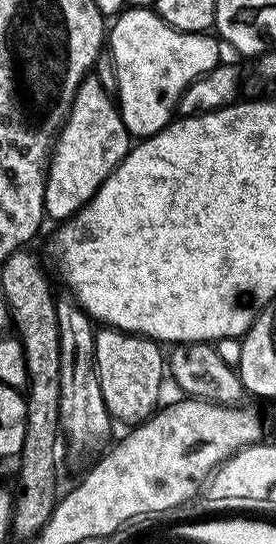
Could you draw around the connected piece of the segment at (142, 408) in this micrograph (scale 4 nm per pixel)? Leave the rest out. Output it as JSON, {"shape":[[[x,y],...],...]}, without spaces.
{"shape":[[[108,327],[97,329],[95,363],[99,388],[114,422],[122,421],[125,427],[132,427],[157,412],[162,400],[161,376],[164,378],[167,373],[167,357],[161,349],[162,346],[152,337],[142,337],[140,333],[124,333],[122,329]]]}

